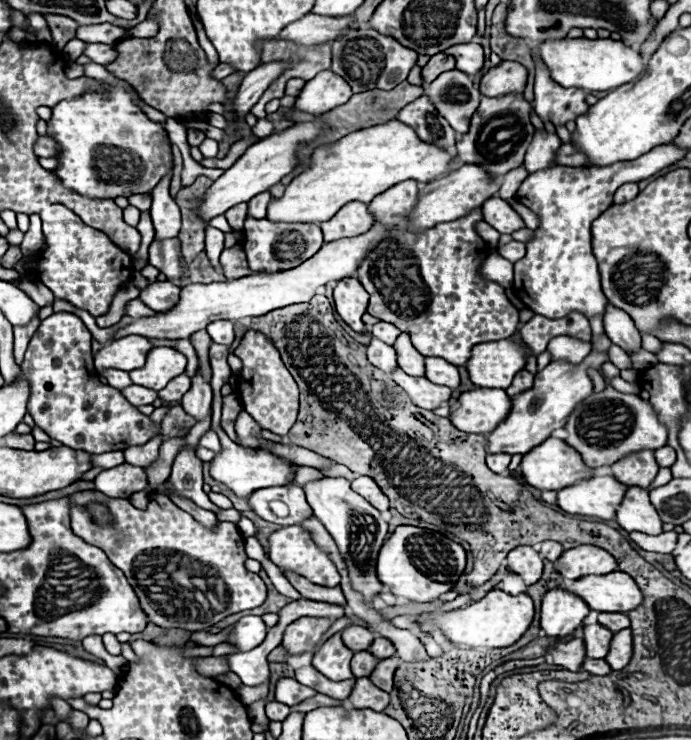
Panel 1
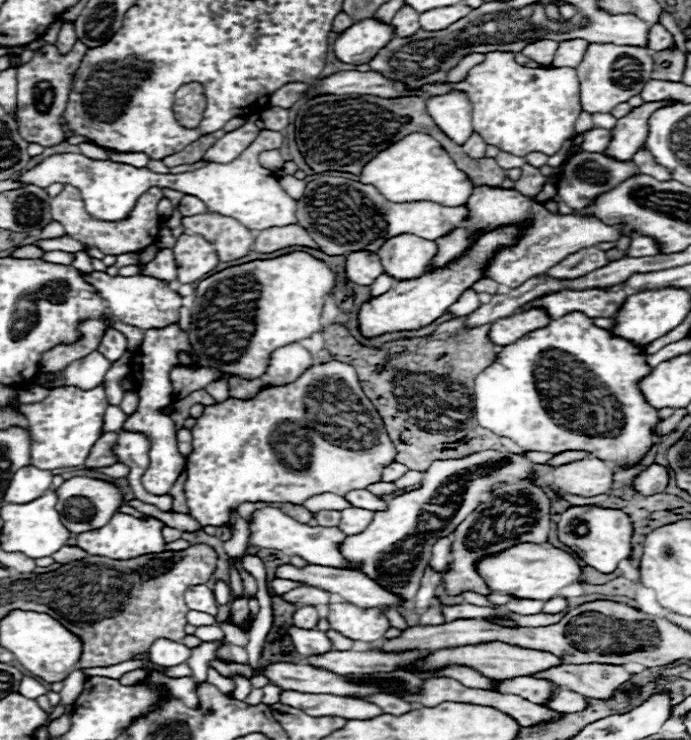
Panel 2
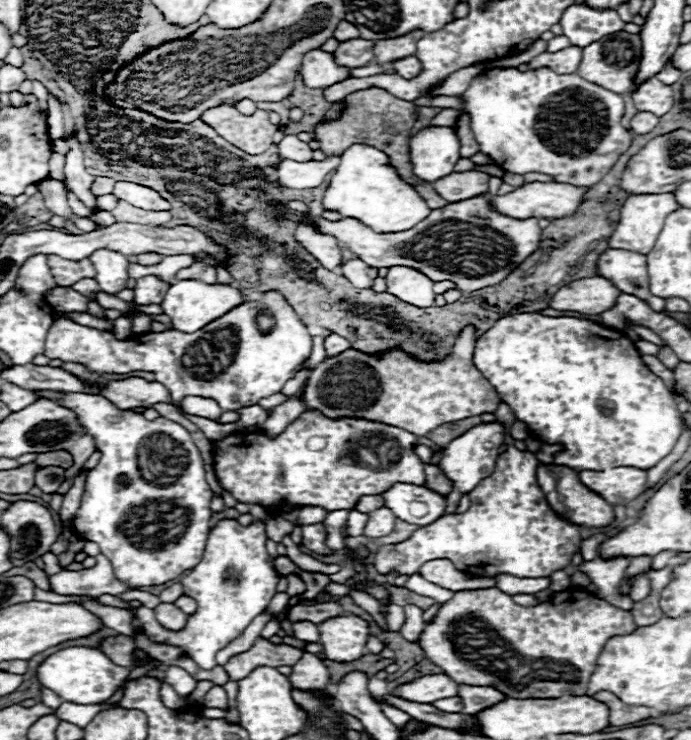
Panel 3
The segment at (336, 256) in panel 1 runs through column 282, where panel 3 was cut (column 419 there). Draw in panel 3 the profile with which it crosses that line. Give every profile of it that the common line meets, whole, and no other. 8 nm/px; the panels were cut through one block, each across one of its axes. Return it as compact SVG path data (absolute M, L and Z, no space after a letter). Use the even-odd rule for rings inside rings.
M392 266L388 268L384 280L388 284L388 292L394 294L396 298L418 308L434 306L434 296L436 296L432 290L434 282L420 270L408 266Z

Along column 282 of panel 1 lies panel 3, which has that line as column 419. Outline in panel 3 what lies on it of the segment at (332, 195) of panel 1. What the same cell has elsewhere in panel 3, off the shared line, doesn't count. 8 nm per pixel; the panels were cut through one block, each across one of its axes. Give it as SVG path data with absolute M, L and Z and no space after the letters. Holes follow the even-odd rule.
M364 144L350 146L342 154L340 166L336 168L324 194L324 208L340 212L344 218L356 218L370 226L374 232L410 230L430 214L428 204L420 198L414 186L396 174L388 162L388 156Z

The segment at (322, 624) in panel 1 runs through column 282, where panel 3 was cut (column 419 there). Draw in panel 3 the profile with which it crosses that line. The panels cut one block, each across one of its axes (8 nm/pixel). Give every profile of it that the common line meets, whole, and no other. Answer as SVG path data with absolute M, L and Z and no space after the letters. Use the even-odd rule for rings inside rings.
M498 588L484 590L464 590L456 592L452 600L440 606L438 614L424 626L418 646L424 650L426 658L440 666L446 676L458 684L470 686L492 686L504 696L526 700L526 698L558 698L564 694L582 696L590 674L596 668L596 660L612 636L632 634L638 626L630 610L620 610L594 598L584 590L570 588L556 592L538 606L518 606L510 594Z

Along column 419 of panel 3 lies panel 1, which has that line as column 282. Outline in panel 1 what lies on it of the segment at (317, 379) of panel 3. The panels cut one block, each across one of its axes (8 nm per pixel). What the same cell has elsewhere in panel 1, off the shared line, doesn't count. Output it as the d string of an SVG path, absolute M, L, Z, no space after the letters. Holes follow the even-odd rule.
M248 330L240 342L240 346L234 350L234 354L242 360L240 370L240 386L236 390L244 410L256 420L256 424L264 430L270 430L278 436L286 436L290 428L296 422L298 416L298 386L290 372L286 370L284 362L280 360L280 354L272 340L266 334L260 334L256 330Z

